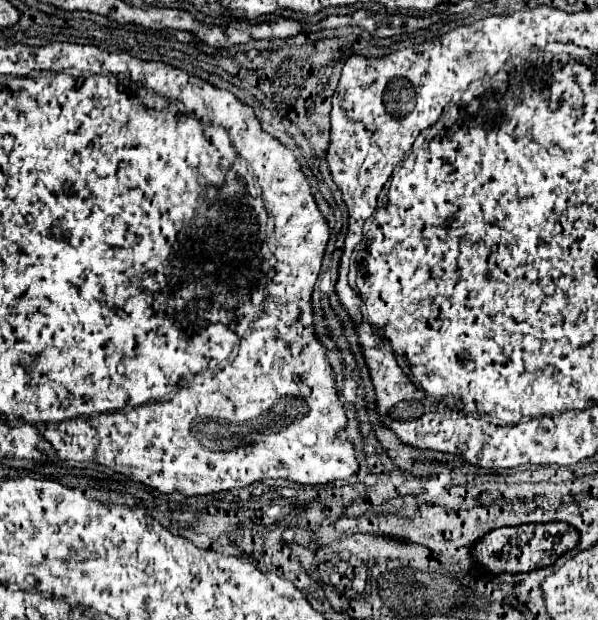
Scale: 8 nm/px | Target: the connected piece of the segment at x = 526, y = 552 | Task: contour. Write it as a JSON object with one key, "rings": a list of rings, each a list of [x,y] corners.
{"rings":[[[529,523],[529,525],[501,527],[489,531],[487,535],[483,535],[473,543],[471,555],[473,561],[479,565],[481,573],[515,575],[551,565],[559,555],[563,555],[569,549],[575,549],[577,543],[579,543],[579,533],[573,531],[573,527],[567,523]]]}

